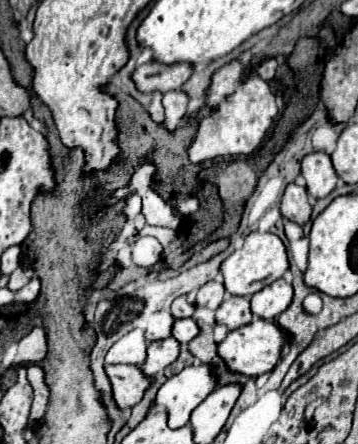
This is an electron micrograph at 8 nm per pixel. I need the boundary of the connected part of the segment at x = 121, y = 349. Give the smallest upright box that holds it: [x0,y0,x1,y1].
[105,329,145,365]

